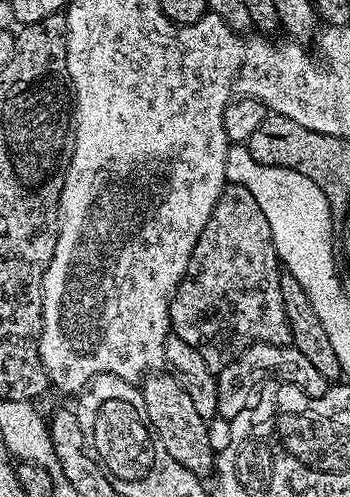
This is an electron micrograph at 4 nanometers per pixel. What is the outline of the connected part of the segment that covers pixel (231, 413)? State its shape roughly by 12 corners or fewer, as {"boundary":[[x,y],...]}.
{"boundary":[[252,343],[216,372],[217,415],[243,413],[266,381],[330,389],[292,345]]}

